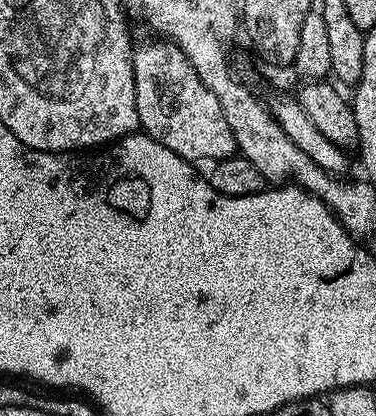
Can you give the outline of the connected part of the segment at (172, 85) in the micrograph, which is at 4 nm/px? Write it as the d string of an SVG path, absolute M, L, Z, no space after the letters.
M159 38L149 44L139 45L132 53L134 66L134 86L138 98L138 118L140 128L149 136L153 136L159 144L174 150L183 160L215 162L237 155L238 149L230 122L222 114L222 106L215 94L198 78L196 67L186 58L186 54L171 39Z

